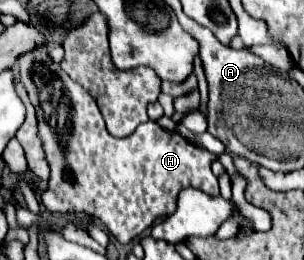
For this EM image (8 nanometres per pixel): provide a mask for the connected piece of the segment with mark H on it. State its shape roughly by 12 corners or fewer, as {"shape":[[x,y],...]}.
{"shape":[[17,58],[51,168],[47,210],[129,244],[215,156],[149,120],[107,134],[49,58]]}

